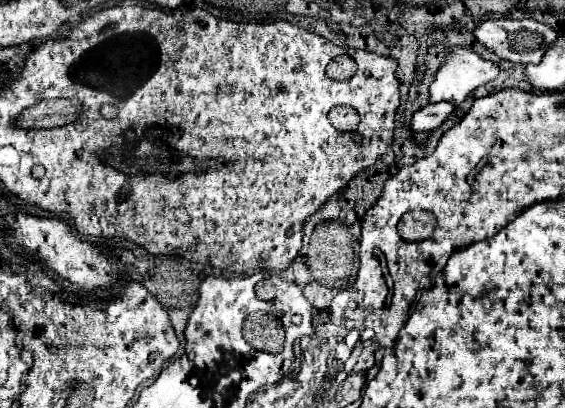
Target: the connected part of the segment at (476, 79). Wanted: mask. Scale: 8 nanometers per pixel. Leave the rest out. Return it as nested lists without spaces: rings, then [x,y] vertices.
[[[450,47],[446,63],[440,65],[430,85],[430,103],[450,101],[462,105],[480,85],[490,83],[500,73],[492,61],[484,61],[468,47]]]

